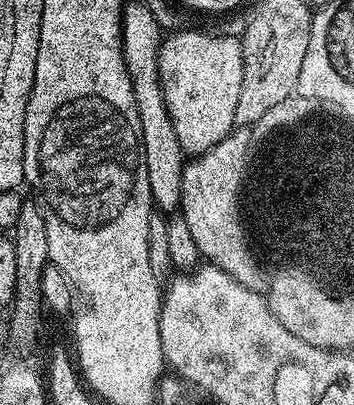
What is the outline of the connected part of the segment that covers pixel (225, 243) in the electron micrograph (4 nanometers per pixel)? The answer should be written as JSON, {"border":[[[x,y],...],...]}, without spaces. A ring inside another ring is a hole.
{"border":[[[236,127],[221,142],[217,142],[217,146],[198,153],[184,163],[181,215],[185,222],[189,222],[193,242],[197,242],[197,250],[206,263],[216,264],[225,270],[225,274],[237,278],[241,286],[263,293],[263,276],[259,276],[259,268],[255,268],[251,255],[247,256],[247,241],[242,238],[244,221],[233,210],[233,190],[243,183],[239,168],[243,168],[243,155],[249,139],[247,131],[246,127]]]}

